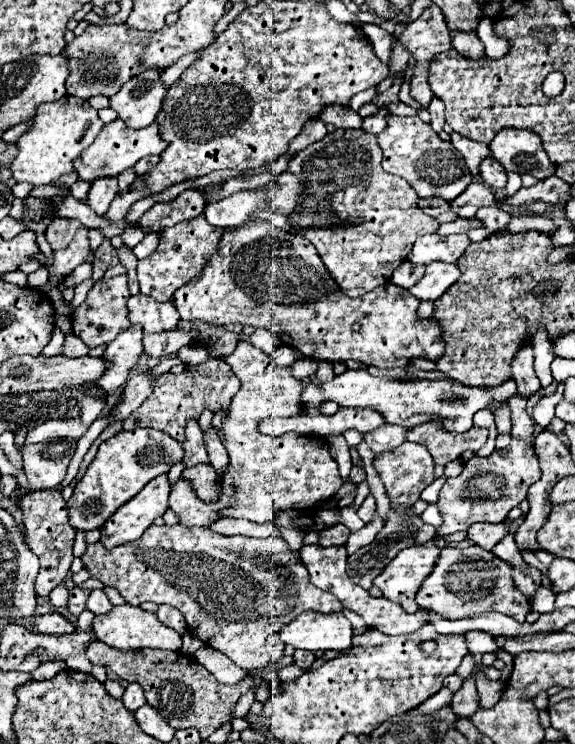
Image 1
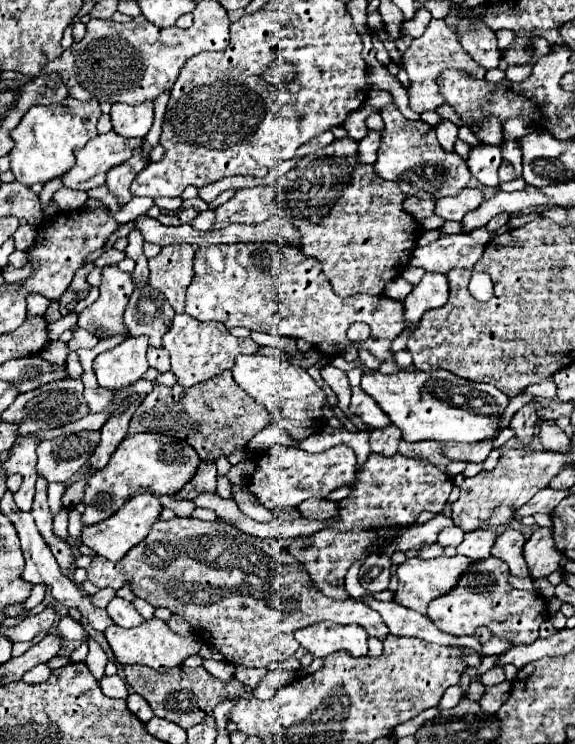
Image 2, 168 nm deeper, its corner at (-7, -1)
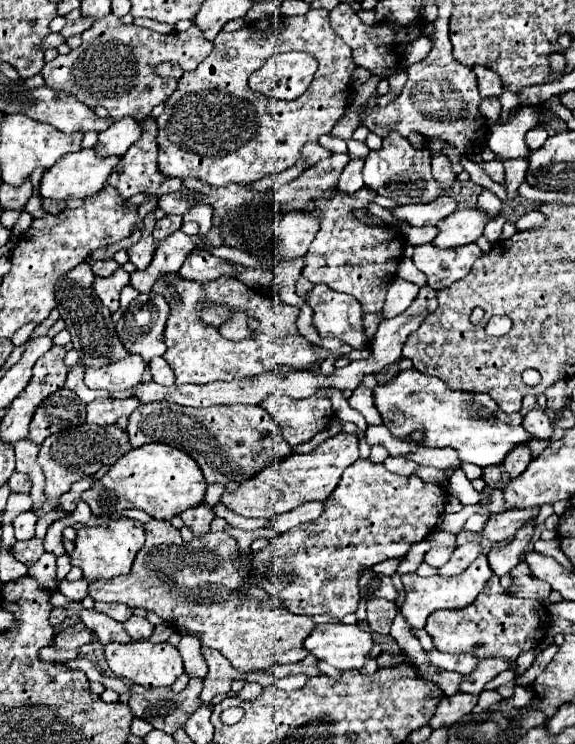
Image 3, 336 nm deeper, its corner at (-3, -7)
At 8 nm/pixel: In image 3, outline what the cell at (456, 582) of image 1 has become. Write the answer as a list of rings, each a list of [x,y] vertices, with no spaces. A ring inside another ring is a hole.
[[[494,575],[476,603],[464,607],[464,611],[434,611],[424,629],[432,637],[434,647],[442,653],[466,653],[478,659],[498,657],[504,661],[514,661],[520,653],[534,649],[546,637],[548,613],[540,601],[508,595]]]

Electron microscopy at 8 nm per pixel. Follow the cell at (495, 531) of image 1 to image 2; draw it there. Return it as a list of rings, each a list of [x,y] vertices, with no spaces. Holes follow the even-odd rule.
[[[478,529],[478,531],[470,531],[464,535],[464,541],[456,547],[456,551],[460,555],[466,555],[470,559],[484,559],[490,557],[490,549],[496,541],[498,533],[490,531],[490,529]]]

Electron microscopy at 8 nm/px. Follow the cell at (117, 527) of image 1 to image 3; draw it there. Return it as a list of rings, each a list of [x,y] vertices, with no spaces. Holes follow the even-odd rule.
[[[118,519],[102,523],[98,527],[80,527],[74,539],[74,551],[70,553],[70,563],[80,567],[86,581],[112,579],[118,575],[128,575],[136,553],[144,545],[144,527],[132,519]]]

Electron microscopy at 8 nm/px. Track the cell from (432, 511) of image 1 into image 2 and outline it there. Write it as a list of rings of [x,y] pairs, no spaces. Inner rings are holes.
[[[446,527],[446,529],[442,529],[442,533],[438,535],[438,543],[440,543],[442,547],[446,547],[446,545],[458,547],[458,543],[462,541],[462,537],[464,537],[464,531],[462,531],[462,529],[458,529],[458,527]]]

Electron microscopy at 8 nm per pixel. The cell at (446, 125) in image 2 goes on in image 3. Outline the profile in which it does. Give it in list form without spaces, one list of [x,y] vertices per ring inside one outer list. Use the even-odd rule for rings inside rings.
[[[444,155],[432,157],[432,175],[442,187],[450,187],[456,179],[456,175],[452,175],[452,163],[448,163],[448,159],[444,159]]]

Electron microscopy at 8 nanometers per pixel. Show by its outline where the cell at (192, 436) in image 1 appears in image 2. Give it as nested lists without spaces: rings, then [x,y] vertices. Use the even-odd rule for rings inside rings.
[[[200,461],[194,477],[180,489],[180,499],[192,499],[196,493],[216,489],[216,465],[212,461]]]

